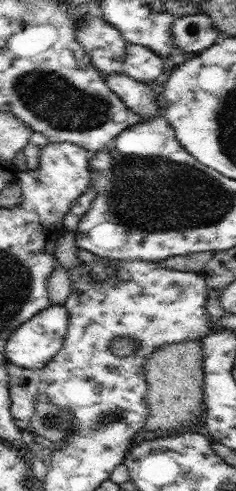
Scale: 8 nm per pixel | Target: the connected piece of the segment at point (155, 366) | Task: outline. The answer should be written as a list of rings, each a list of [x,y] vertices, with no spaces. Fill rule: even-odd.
[[[199,338],[165,344],[156,349],[146,361],[145,373],[148,380],[145,397],[148,419],[144,423],[144,431],[188,427],[204,416],[203,342]]]

